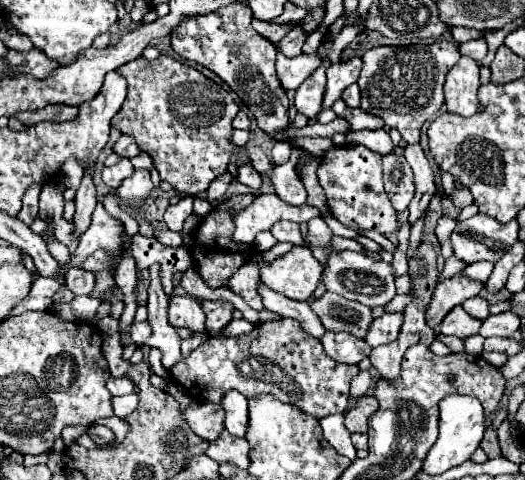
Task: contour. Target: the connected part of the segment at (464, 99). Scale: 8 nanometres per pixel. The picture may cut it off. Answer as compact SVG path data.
M461 57L447 73L445 81L447 111L463 117L475 115L479 107L477 89L479 89L479 65L469 57Z

